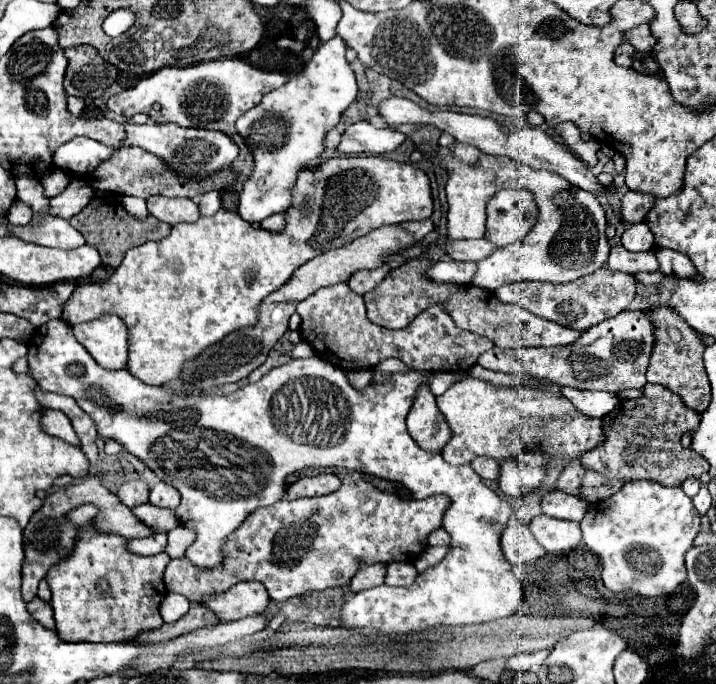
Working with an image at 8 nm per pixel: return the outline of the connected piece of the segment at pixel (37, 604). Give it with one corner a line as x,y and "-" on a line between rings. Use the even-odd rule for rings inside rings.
36,596
32,602
28,602
28,610
32,612
32,616
40,624
46,624
46,628
54,630
54,618
52,618
52,606
50,606
50,602
44,602
42,598

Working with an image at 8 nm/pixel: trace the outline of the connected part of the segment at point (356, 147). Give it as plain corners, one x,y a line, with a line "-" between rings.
356,122
346,128
338,144
342,154
372,154
380,156
398,148
406,136
392,128
374,128
370,122

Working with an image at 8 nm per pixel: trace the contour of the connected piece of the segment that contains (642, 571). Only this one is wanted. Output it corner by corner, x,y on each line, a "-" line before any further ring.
632,480
608,500
592,504
580,522
580,530
586,548
602,562
602,582
608,590
630,590
646,598
658,598
672,594
686,580
684,554
692,548
692,542
700,532
700,514
682,488
668,488
652,480

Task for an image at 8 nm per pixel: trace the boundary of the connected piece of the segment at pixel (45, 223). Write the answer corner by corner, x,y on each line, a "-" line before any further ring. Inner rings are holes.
26,174
16,176
16,188
18,190
32,190
32,222
26,226
14,226
7,224
6,227
14,236
42,244
42,246
52,246
52,248
64,248
72,250
76,246
84,244
84,236
66,220
60,216
50,214
50,198
44,196
42,184

